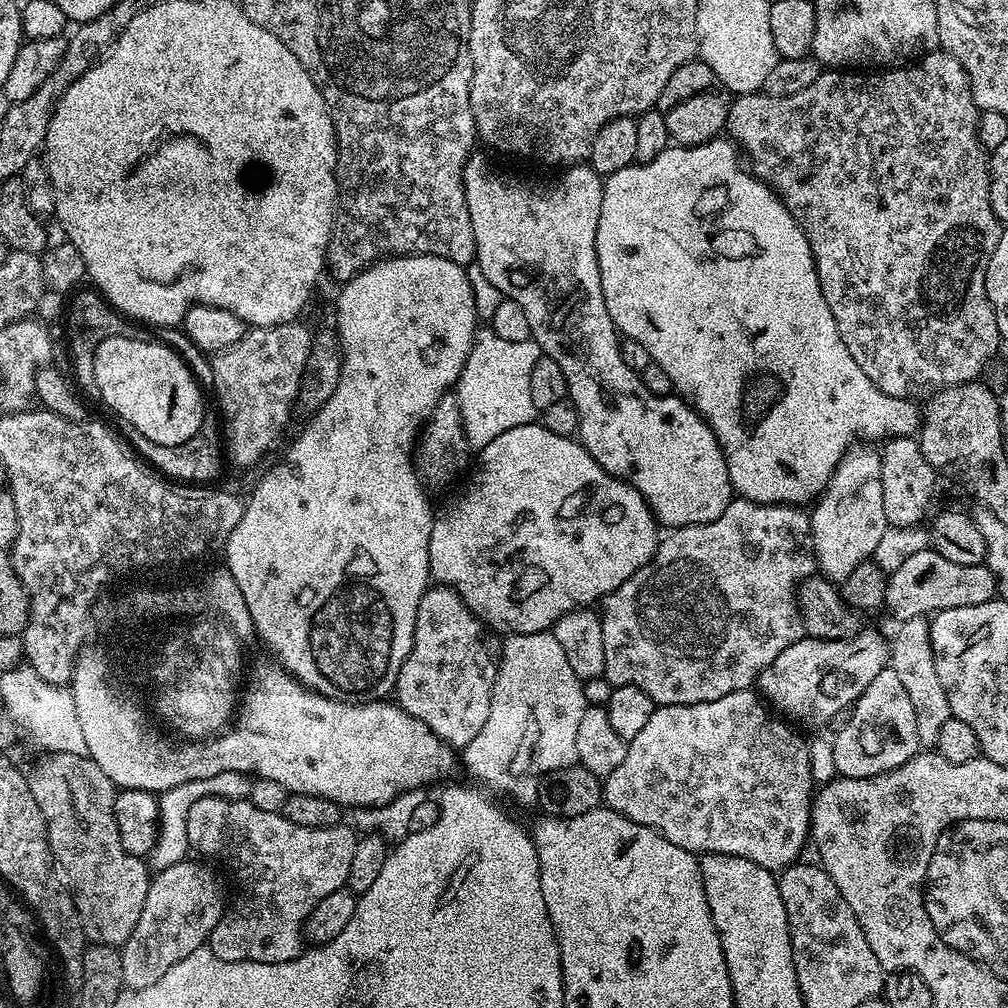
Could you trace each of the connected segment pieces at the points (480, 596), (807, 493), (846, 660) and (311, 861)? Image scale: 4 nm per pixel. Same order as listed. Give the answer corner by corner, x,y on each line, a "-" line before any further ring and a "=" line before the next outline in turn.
540,422
514,426
514,430
506,430
506,434
498,434
494,442
479,449
480,461
471,469
472,485
461,494
460,500
452,500
444,509
439,509
438,515
432,521
432,550
430,553
430,576
437,585
453,588
462,598
462,602
475,616
489,629
497,628
503,634
521,636
522,634
534,634
546,632
558,618
565,616
576,608
586,608
595,605
604,597
618,590
626,578
630,578
642,566
652,561
656,554
658,535
658,521
648,508
648,503
638,494
636,488
632,488
625,480
617,480
587,452
579,439
571,436
562,437
551,433
=
731,139
707,140
689,148
669,146
650,162
634,162
630,167
607,176
602,194
602,218
598,218
596,253
602,278
602,298
610,318
625,337
638,341
649,354
651,363
666,370
675,395
688,401
710,426
720,443
732,491
737,497
752,500
755,504
807,505
807,500
815,501
824,491
840,459
857,442
883,442
894,436
915,437
919,433
921,409
915,408
911,399
882,394
882,390
862,374
862,366
850,358
850,350
846,350
846,342
842,342
838,334
834,314
830,314
830,306
826,306
826,298
822,298
822,286
814,268
808,235
800,229
800,224
790,215
780,197
745,167
741,153
=
864,630
846,640
805,638
782,650
782,654
762,670
758,688
763,699
773,709
781,708
776,710
785,717
793,716
788,717
793,721
816,720
819,716
836,716
843,708
844,711
851,709
866,686
889,664
890,644
880,632
=
207,796
194,802
190,808
186,822
186,832
188,834
188,846
193,853
201,852
205,856
203,859
217,860
226,871
232,875
232,888
236,891
236,897
231,897
230,907
225,911
224,916
214,926
214,930
208,935
207,947
211,948
213,954
222,958
226,962
270,962
271,964
281,964
296,960
305,951
306,941
304,939
304,924
308,921
308,915
316,909
316,904
322,902
330,894
334,894
339,888
345,887
350,874
350,861
354,859
354,846
358,839
358,832
352,828
347,828
347,823
335,824
333,828
311,828
310,826
294,826
294,822
287,820
280,812
267,812
258,810
251,799
229,798
226,796

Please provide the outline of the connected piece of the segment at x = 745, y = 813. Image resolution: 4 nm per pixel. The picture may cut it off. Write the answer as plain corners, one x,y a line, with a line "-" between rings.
755,691
735,692
726,694
722,698
714,698
714,702
698,702
697,704
661,704
650,714
646,726
639,734
634,734
632,740
627,741
626,756
612,774
602,780
602,800
611,811
622,814
628,820
644,824
661,832
674,846
682,846
687,852
703,854
726,854
727,856
741,856
750,862
758,862
772,873
779,873
801,859
800,851
810,840
812,827
812,756
808,753
808,744
791,728
791,723
785,722
779,715
773,714
766,707
765,701

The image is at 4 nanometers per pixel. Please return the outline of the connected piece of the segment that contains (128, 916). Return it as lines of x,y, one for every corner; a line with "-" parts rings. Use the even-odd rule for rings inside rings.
57,752
55,754
45,755
43,758
45,760
33,772
30,772
28,785
34,794
34,802
38,802
38,806
42,810
42,818
48,824
48,845
52,851
53,861
58,865
62,876
62,871
64,871
65,877
63,876
63,879
66,881
66,884
66,879
68,879
69,885
67,884
67,887
70,889
72,901
76,903
76,909
80,915
85,937
93,944
122,946
130,938
134,926
138,926
138,914
142,914
142,902
146,902
146,894
148,893
150,868
141,857
131,856
130,854
126,854
126,850
122,850
122,838
118,838
118,822
114,822
114,802
116,801
118,789
115,784
110,782
110,778
106,778
106,774
102,774
102,766
95,764
87,755
79,756
78,754
62,754
61,752

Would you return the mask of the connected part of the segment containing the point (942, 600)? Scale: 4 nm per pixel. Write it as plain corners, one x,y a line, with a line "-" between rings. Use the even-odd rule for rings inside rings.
926,547
920,553
906,558
902,566
887,577
883,607
896,622
910,618
931,617
942,610
954,610
958,606
979,606
981,602
997,599
998,589
994,574
987,563
974,566
958,566
950,558
942,558
-
936,564
936,572
932,567

